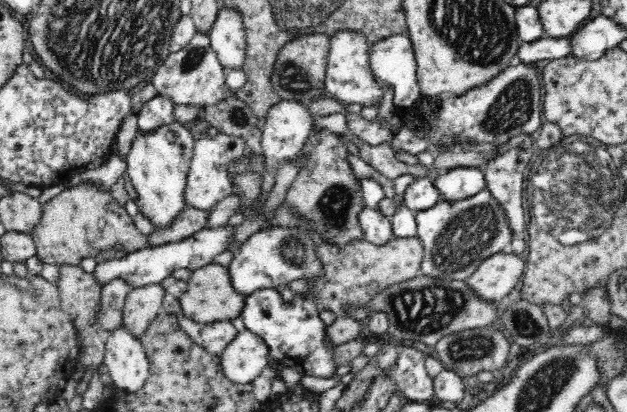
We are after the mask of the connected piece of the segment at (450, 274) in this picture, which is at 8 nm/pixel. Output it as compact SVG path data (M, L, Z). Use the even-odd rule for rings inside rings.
M483 189L469 199L441 201L415 212L416 238L422 245L423 257L418 275L466 281L482 259L502 251L513 237L500 205Z

